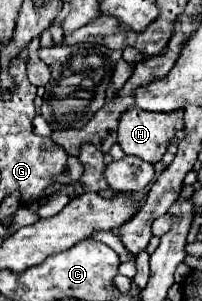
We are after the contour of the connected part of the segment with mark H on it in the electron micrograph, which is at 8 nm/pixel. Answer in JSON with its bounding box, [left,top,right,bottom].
[119,107,183,163]

